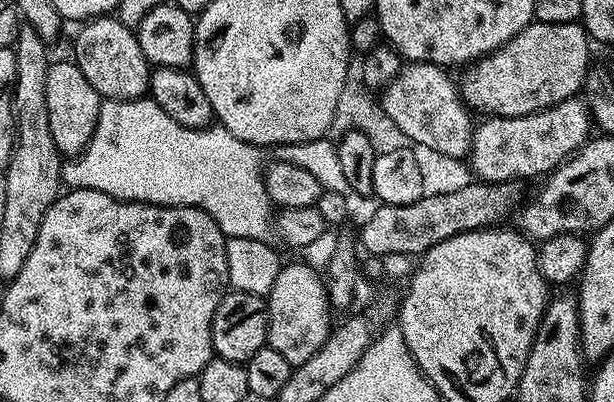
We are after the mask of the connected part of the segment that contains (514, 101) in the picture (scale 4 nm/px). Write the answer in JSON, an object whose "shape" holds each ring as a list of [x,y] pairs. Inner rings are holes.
{"shape":[[[531,22],[498,51],[477,60],[469,68],[460,90],[467,107],[487,116],[520,117],[543,111],[565,99],[575,98],[583,90],[590,60],[592,40],[581,22]]]}

